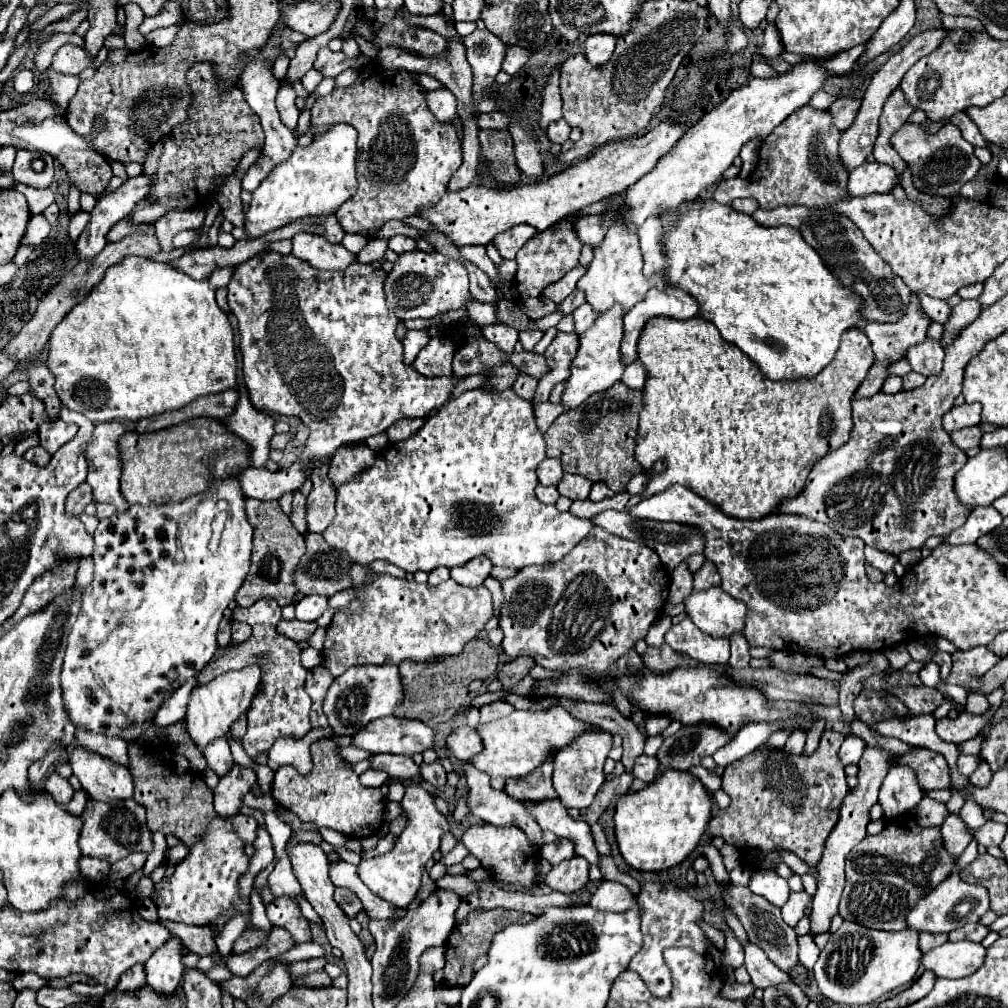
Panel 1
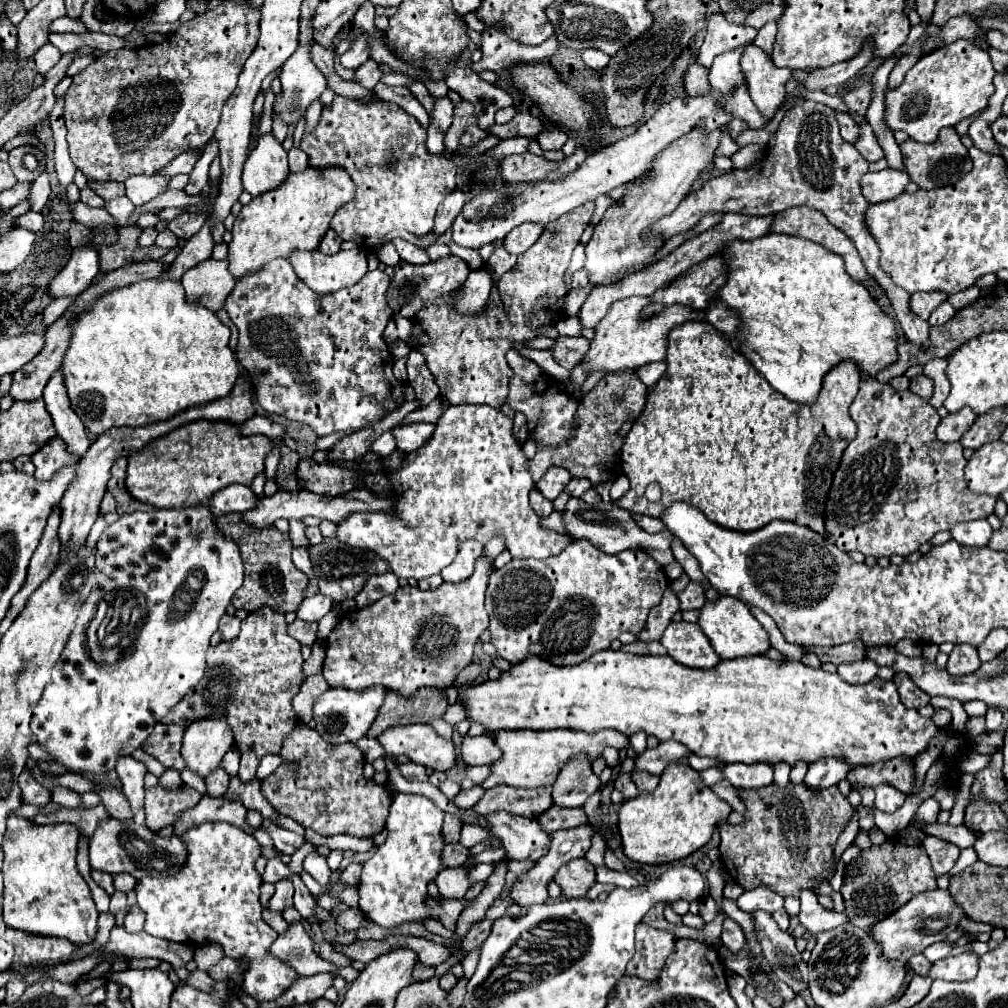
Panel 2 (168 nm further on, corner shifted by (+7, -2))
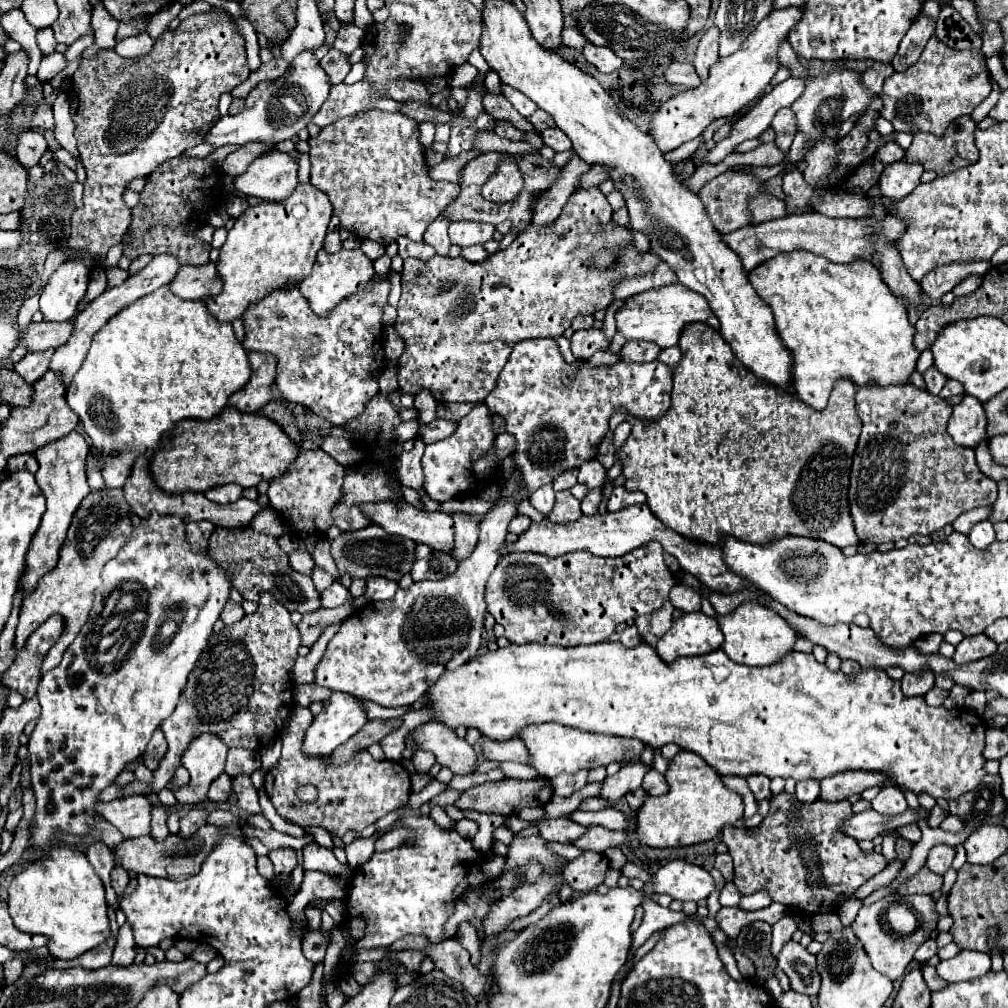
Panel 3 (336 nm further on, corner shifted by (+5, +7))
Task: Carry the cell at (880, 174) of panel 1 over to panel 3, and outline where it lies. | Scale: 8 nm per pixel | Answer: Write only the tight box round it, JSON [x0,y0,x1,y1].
[879,161,923,201]

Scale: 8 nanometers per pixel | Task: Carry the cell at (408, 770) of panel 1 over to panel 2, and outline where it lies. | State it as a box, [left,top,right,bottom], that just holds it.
[397,762,427,782]

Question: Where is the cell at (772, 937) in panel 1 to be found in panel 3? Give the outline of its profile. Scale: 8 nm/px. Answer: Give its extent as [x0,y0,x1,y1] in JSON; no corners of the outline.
[777,941,821,995]

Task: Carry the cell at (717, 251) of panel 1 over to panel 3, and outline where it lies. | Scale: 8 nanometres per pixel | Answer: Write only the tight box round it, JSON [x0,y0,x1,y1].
[749,251,919,411]

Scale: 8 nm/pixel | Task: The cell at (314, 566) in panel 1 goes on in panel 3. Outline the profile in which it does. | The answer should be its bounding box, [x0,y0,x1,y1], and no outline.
[331,525,417,581]

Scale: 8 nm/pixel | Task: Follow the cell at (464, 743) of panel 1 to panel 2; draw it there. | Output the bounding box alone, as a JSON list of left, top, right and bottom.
[459,734,501,764]

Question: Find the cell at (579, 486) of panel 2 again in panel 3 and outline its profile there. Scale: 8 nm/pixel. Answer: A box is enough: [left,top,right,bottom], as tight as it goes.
[579,459,607,489]

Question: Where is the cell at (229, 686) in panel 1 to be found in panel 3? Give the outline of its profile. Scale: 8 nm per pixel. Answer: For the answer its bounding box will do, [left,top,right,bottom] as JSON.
[175,735,227,807]

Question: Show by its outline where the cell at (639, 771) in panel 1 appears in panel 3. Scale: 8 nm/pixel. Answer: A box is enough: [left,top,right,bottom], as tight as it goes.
[641,769,669,795]

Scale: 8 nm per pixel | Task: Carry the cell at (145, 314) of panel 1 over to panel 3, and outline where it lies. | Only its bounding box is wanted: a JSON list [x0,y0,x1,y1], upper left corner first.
[65,285,251,489]

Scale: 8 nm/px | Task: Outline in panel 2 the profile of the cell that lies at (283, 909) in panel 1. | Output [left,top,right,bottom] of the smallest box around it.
[269,880,293,912]

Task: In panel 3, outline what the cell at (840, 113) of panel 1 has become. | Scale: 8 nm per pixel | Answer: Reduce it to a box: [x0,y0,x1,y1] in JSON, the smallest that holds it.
[863,63,895,95]

